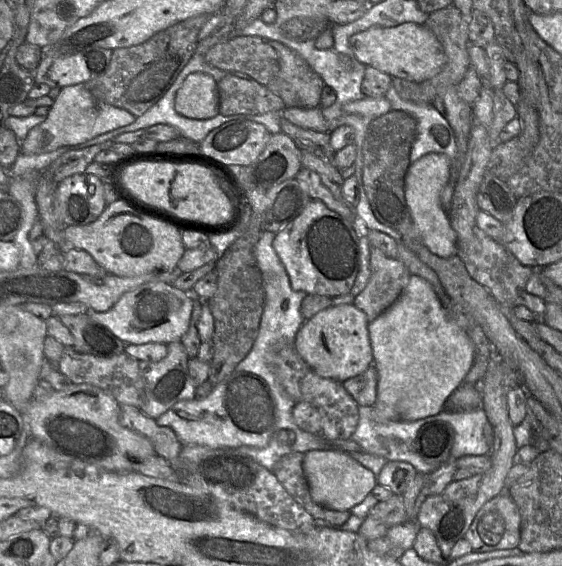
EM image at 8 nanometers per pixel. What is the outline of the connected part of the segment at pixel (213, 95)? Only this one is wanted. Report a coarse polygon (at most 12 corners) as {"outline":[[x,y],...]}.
{"outline":[[190,74],[176,92],[175,110],[205,120],[219,114],[217,82]]}

